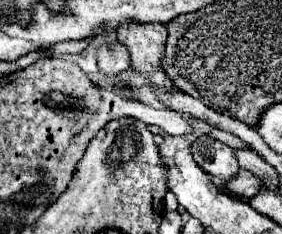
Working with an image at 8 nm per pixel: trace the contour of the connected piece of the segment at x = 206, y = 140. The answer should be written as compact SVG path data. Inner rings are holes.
M200 136L198 140L194 140L192 154L194 154L196 164L204 172L220 178L222 182L228 182L240 170L234 158L234 150L210 136Z

